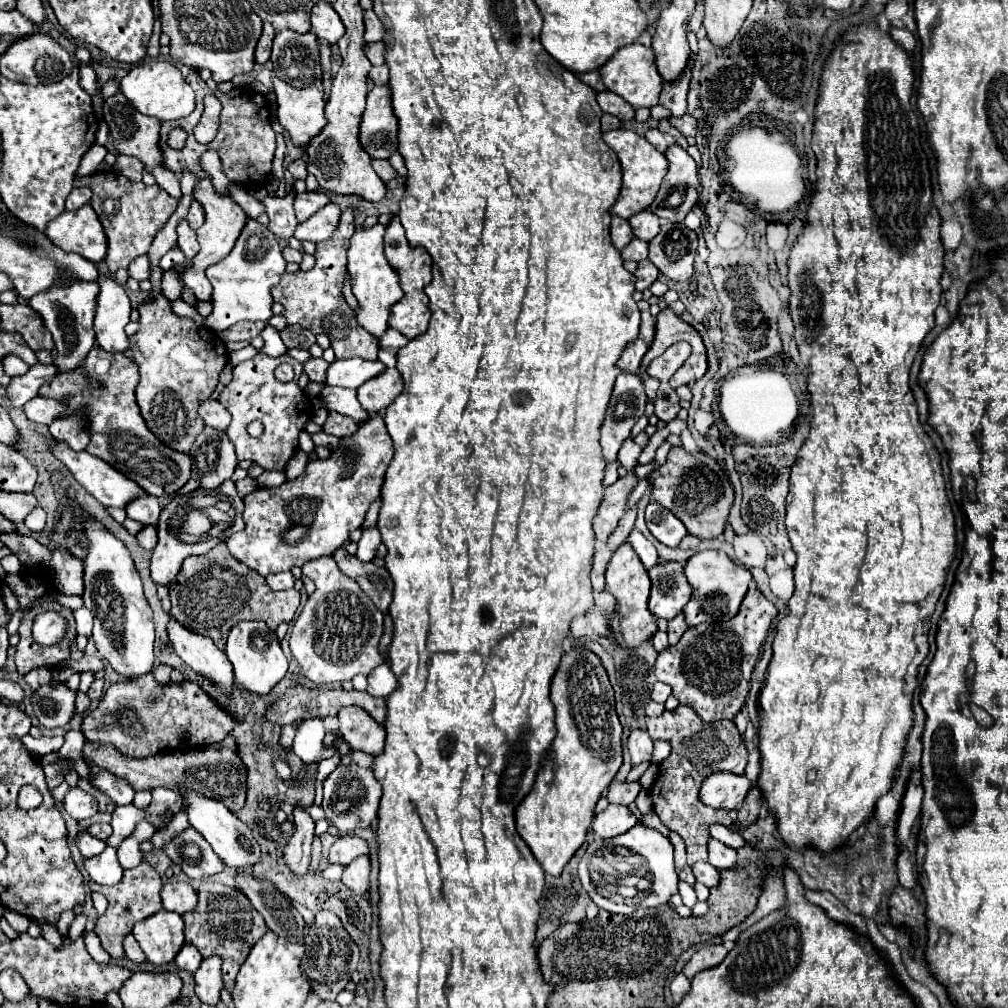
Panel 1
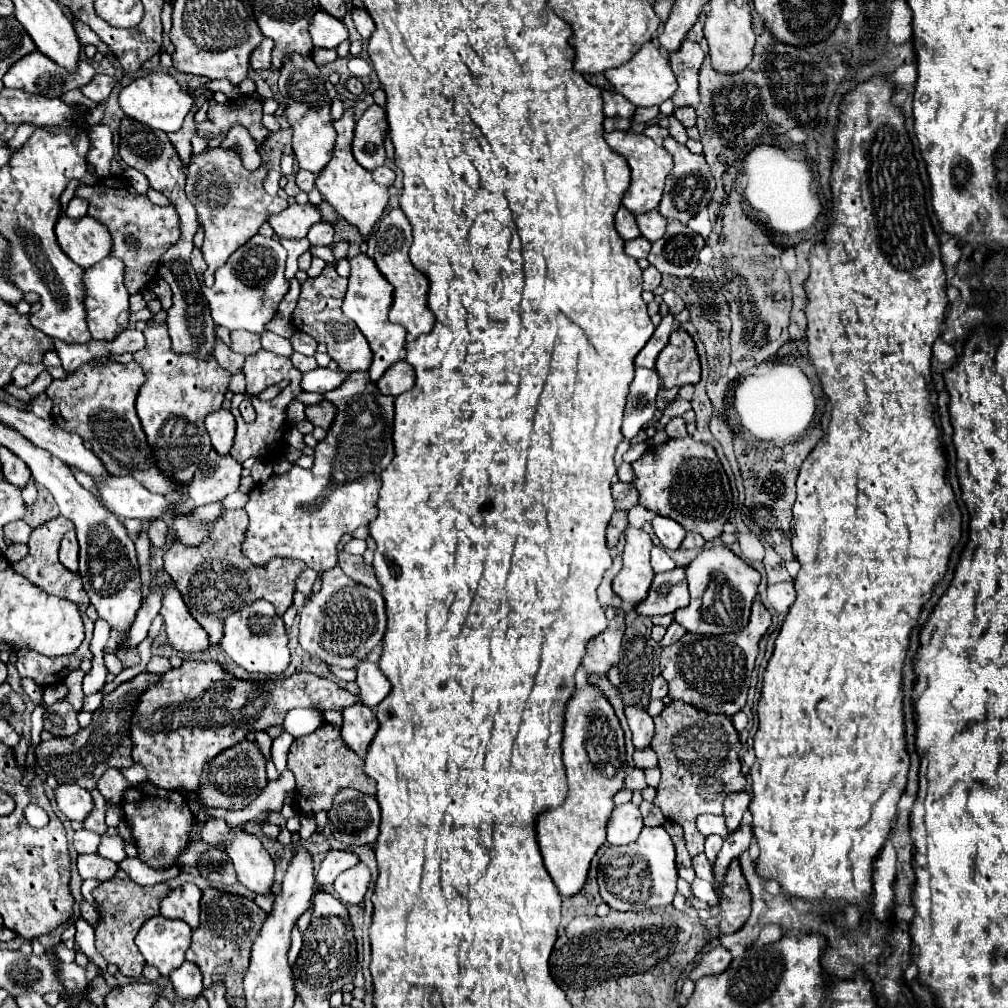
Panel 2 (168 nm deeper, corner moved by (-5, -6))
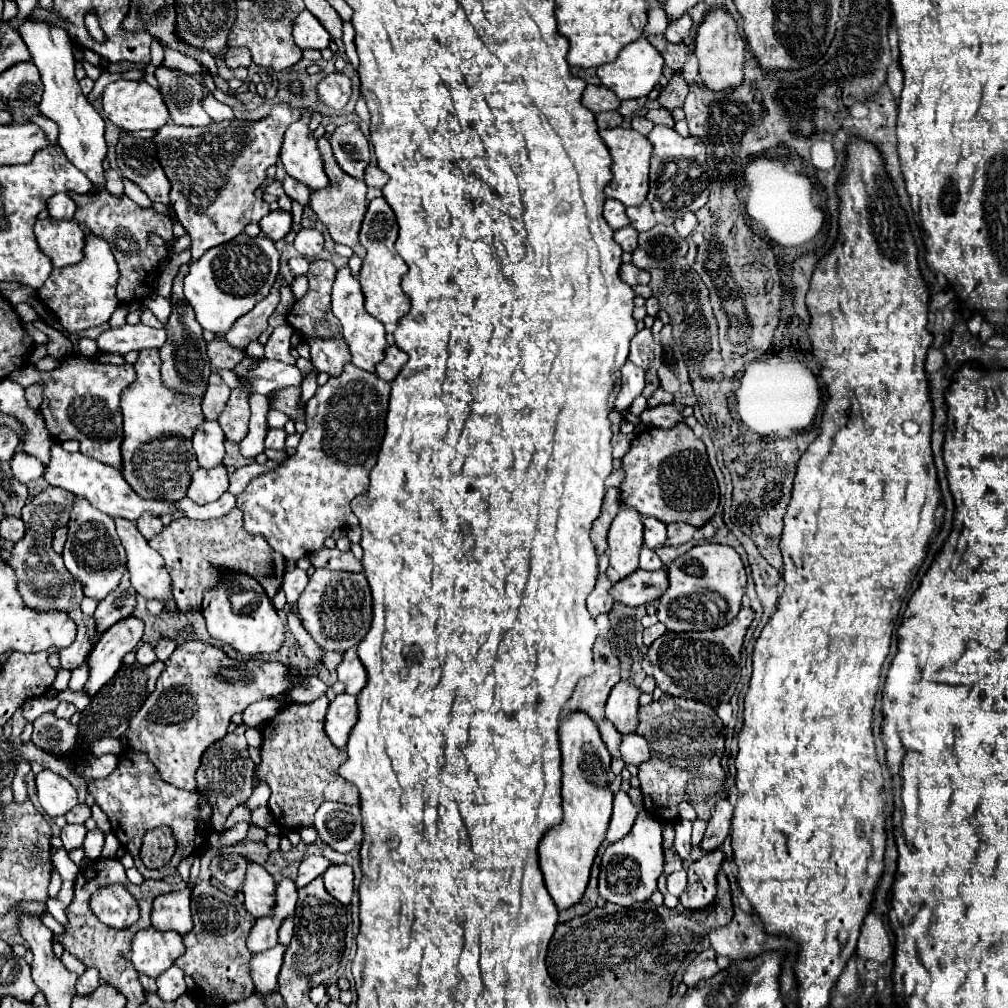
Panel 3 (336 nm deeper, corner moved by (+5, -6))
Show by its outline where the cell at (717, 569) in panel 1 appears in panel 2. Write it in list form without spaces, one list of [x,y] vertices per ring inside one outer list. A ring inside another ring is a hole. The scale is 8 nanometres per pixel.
[[[729,547],[705,549],[687,565],[691,603],[675,613],[675,621],[689,633],[721,635],[741,631],[749,621],[749,609],[753,597],[757,595],[759,579],[759,573],[743,559],[739,559]]]

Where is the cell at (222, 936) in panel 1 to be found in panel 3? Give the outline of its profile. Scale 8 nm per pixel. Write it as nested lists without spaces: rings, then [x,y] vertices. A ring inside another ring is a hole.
[[[199,881],[191,891],[191,911],[195,927],[191,933],[183,935],[187,951],[175,961],[185,973],[187,993],[197,1005],[227,1007],[253,993],[253,983],[249,983],[249,959],[251,953],[245,945],[247,935],[255,923],[245,911],[243,903],[227,893],[219,891],[209,881]]]

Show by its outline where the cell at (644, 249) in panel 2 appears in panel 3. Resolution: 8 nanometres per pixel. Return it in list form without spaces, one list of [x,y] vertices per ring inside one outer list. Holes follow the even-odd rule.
[[[627,225],[627,227],[621,227],[621,229],[617,229],[615,231],[615,235],[613,235],[613,239],[615,239],[615,243],[617,245],[621,245],[621,249],[623,251],[633,251],[633,247],[637,247],[635,243],[637,243],[637,231],[631,227],[631,225]]]

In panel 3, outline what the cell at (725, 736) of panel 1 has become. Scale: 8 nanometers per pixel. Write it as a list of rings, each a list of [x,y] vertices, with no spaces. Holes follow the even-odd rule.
[[[661,697],[645,707],[639,707],[639,725],[637,733],[643,735],[651,749],[651,759],[639,765],[641,793],[653,803],[651,811],[671,809],[673,819],[677,817],[677,803],[689,801],[699,819],[707,821],[711,807],[717,799],[727,797],[725,789],[725,771],[721,769],[723,753],[723,723],[717,717],[715,709],[683,697]]]

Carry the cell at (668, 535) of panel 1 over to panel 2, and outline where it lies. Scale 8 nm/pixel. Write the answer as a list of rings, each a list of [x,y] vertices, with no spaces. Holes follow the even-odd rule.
[[[655,515],[653,521],[651,521],[651,525],[653,525],[653,531],[655,531],[655,535],[659,537],[659,541],[661,541],[661,545],[665,549],[675,551],[675,549],[681,547],[687,531],[677,521],[661,517],[661,515]]]

